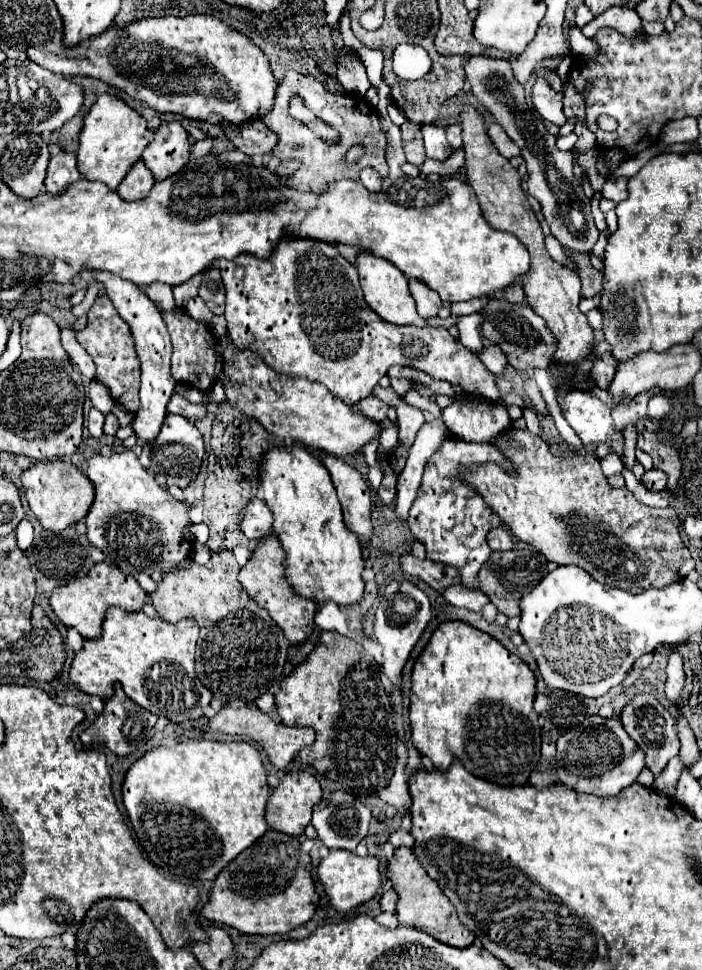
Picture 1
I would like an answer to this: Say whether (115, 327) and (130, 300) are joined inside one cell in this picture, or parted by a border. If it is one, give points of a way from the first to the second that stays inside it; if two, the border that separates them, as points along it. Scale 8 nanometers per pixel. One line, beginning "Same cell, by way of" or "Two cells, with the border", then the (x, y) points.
Two cells, with the border (106, 294), (114, 304), (120, 317), (123, 317), (124, 321), (130, 326), (131, 336), (134, 338), (140, 364), (139, 403)

